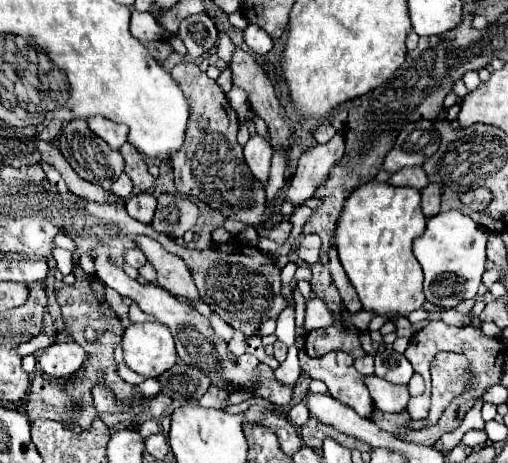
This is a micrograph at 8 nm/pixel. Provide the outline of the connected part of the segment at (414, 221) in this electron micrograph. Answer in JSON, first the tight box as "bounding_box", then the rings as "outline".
{"bounding_box":[335,183,425,317],"outline":[[[365,183],[355,193],[351,193],[351,199],[347,199],[335,227],[335,245],[339,259],[343,263],[345,273],[349,275],[351,285],[357,289],[359,299],[363,303],[363,309],[373,311],[375,315],[387,315],[397,313],[399,317],[421,309],[425,303],[423,295],[423,273],[419,269],[417,259],[413,257],[411,245],[413,239],[419,237],[419,233],[425,231],[425,215],[421,213],[421,191],[409,189],[409,187],[391,187],[389,183]]]}

